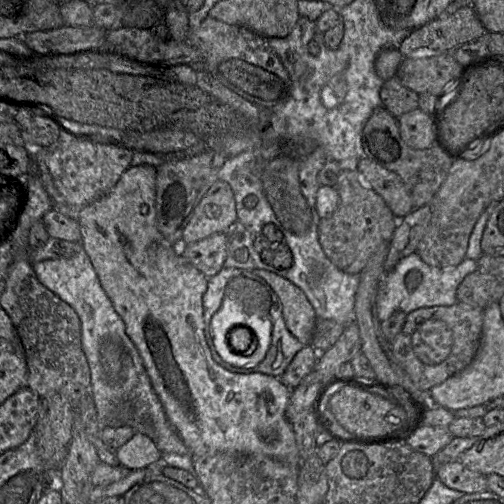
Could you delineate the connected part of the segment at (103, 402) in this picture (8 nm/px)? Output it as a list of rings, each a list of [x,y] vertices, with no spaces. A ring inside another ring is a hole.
[[[82,248],[70,258],[43,260],[32,264],[37,279],[69,304],[81,321],[81,343],[90,370],[90,393],[101,428],[136,426],[156,444],[161,462],[194,474],[191,453],[169,422],[155,393],[142,358],[125,331],[125,324],[103,290],[93,265]],[[135,421],[147,424],[134,425]]]

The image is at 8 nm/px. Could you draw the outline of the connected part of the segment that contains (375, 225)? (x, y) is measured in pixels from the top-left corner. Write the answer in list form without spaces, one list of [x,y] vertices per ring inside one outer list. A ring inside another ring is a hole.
[[[343,168],[333,187],[339,194],[339,204],[330,217],[321,219],[319,242],[326,256],[340,270],[350,274],[360,273],[381,244],[389,245],[402,218],[392,213],[384,199],[364,181],[356,169]]]

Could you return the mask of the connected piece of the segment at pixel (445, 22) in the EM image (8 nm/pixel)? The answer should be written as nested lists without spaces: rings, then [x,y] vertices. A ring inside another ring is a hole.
[[[472,6],[462,7],[451,14],[442,14],[415,29],[398,47],[404,58],[420,48],[451,52],[455,47],[484,38],[486,29]]]

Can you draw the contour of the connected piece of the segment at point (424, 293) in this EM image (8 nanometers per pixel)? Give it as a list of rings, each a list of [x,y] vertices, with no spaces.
[[[483,211],[469,238],[466,258],[454,267],[437,268],[425,263],[417,252],[401,258],[391,271],[380,279],[376,299],[377,316],[380,322],[388,319],[393,312],[401,310],[406,314],[418,308],[450,306],[458,302],[456,290],[464,277],[478,268],[477,259],[483,254],[481,239],[489,213]]]

